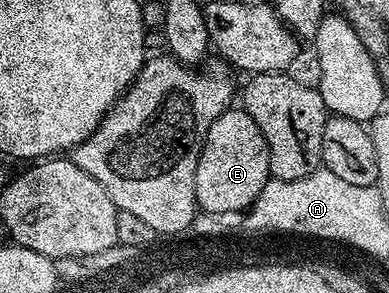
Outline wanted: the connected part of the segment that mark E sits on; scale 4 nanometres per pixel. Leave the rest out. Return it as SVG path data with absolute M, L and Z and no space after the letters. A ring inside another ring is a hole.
M229 108L210 124L210 128L204 137L202 152L196 169L196 204L205 214L217 216L233 216L241 210L247 211L254 204L258 192L268 182L268 145L254 120L242 108Z

